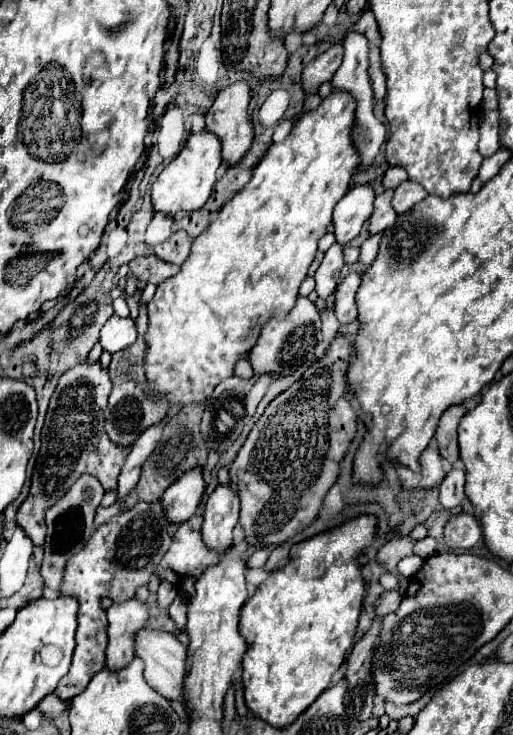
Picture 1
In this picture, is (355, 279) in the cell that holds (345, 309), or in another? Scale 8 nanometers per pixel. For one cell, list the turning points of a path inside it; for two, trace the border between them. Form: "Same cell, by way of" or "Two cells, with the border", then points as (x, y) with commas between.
Same cell, by way of (350, 294)

